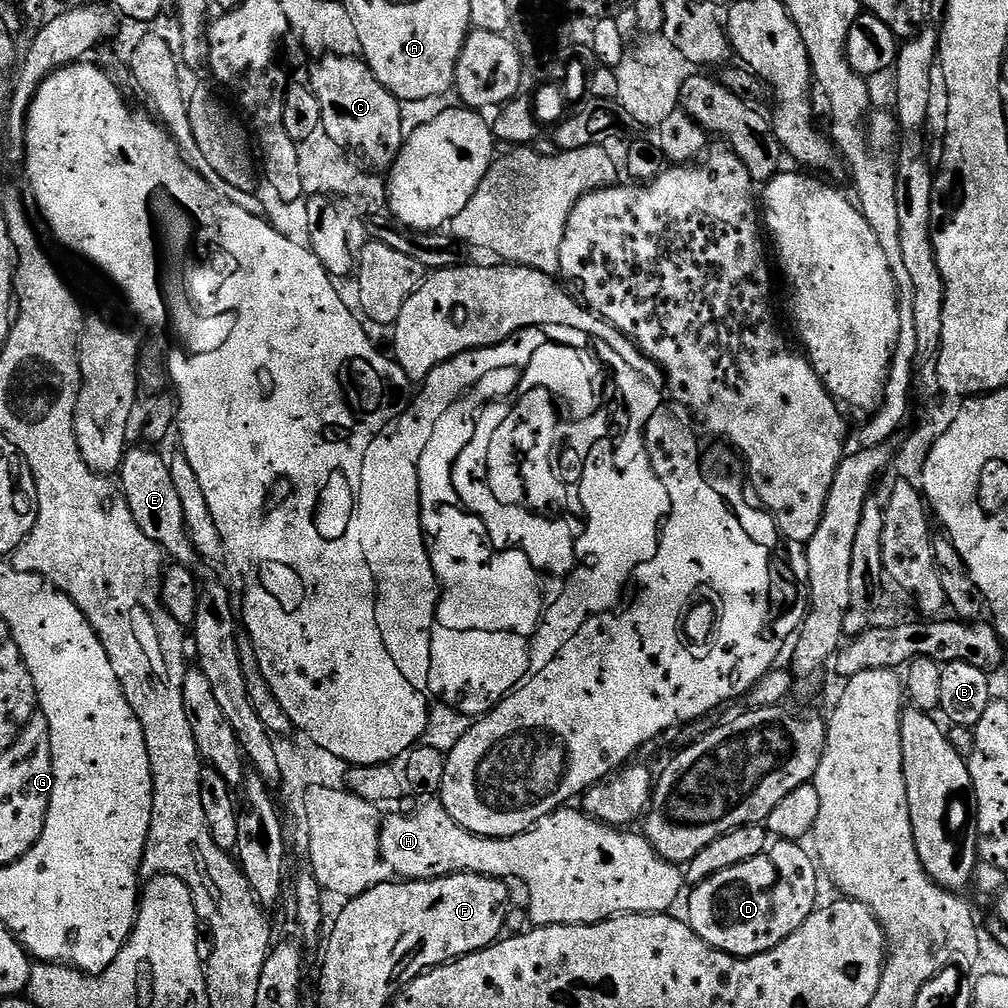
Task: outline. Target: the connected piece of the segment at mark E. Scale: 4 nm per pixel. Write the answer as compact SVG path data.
M132 446L125 451L118 473L119 491L130 506L130 514L134 514L134 522L138 522L138 530L142 530L142 534L146 534L150 542L157 544L164 551L165 557L183 564L185 568L195 569L196 560L198 561L196 544L188 531L182 498L178 498L178 486L172 477L169 461L164 461L156 453L158 451L151 447L141 447Z

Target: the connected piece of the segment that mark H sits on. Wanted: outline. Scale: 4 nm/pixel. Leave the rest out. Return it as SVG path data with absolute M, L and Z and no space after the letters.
M424 802L421 804L424 804L421 806L420 809L417 810L417 812L412 812L409 814L409 816L388 816L385 815L383 817L381 826L380 826L380 858L381 861L385 865L388 864L390 867L393 868L394 871L397 872L397 877L403 878L405 881L409 880L437 880L440 876L452 876L455 872L473 872L475 876L494 876L497 877L505 882L511 881L511 876L513 876L516 880L521 880L522 883L525 884L526 887L528 887L528 904L526 903L526 911L528 914L528 919L531 921L533 925L536 926L543 926L546 924L597 924L598 922L602 922L603 920L610 920L614 916L622 916L625 914L664 914L669 911L668 908L671 906L672 903L675 902L676 899L680 896L680 891L683 890L683 888L686 888L686 876L683 871L677 865L672 864L668 860L663 860L663 858L660 857L659 854L656 853L654 850L654 846L650 846L650 842L648 839L643 836L643 834L637 834L636 836L634 833L632 833L632 830L621 830L619 827L616 826L609 826L601 821L593 820L591 816L585 814L583 811L577 810L575 812L574 809L572 809L572 806L565 806L563 808L557 808L555 812L550 813L549 816L543 816L542 819L539 820L538 823L533 824L531 828L528 829L527 832L523 832L522 834L518 834L517 836L479 836L478 834L474 834L470 830L466 830L462 826L458 826L458 822L454 822L454 818L450 818L450 814L448 813L445 808L439 804L439 802L432 802L432 804L426 804L430 802Z

